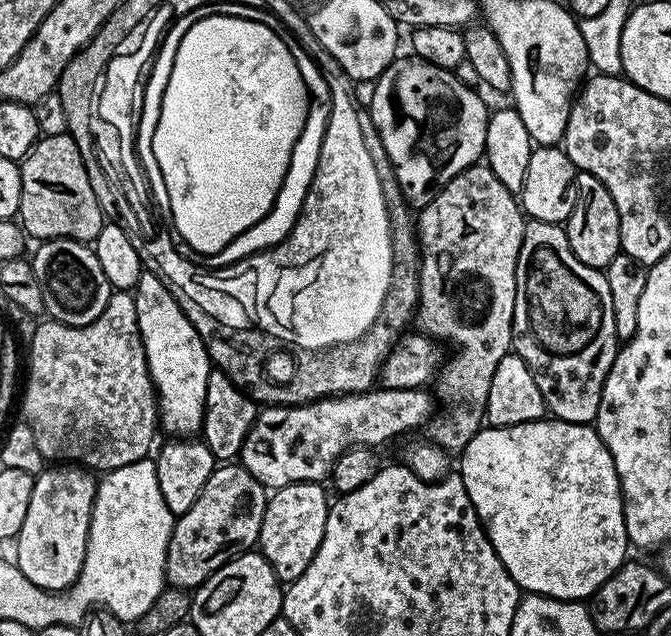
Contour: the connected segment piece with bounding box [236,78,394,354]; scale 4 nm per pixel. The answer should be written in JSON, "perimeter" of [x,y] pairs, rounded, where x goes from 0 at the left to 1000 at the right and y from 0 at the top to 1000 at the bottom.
{"perimeter":[[[507,123],[495,132],[492,192],[486,192],[471,272],[443,347],[423,377],[405,390],[380,396],[379,404],[382,428],[376,428],[371,403],[364,421],[352,421],[358,434],[376,434],[376,440],[382,440],[382,465],[364,459],[364,478],[370,478],[376,497],[387,497],[387,511],[417,524],[417,530],[429,536],[444,535],[447,549],[458,541],[459,553],[469,557],[510,541],[526,541],[568,502],[566,489],[581,456],[587,418],[584,363],[563,264],[557,261],[557,248],[551,248],[551,236],[545,236],[539,176],[526,157],[526,140],[517,124]]]}

